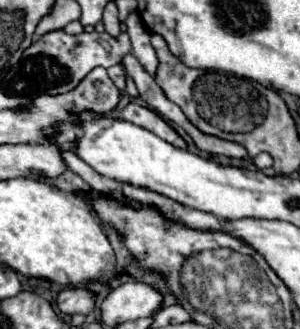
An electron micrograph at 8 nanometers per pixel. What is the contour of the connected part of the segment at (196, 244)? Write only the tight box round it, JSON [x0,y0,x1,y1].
[92,197,256,303]

